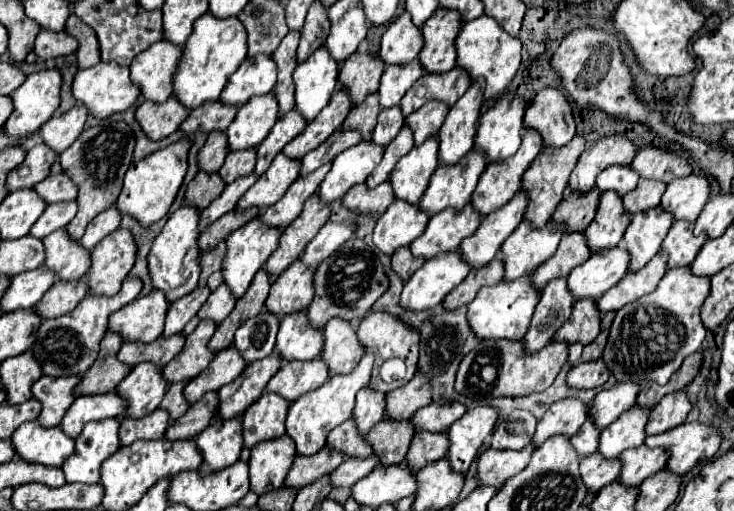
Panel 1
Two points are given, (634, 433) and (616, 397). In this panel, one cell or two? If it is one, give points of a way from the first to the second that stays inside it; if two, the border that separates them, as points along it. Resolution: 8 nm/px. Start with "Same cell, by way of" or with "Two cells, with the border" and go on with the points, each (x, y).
Two cells, with the border (601, 430), (607, 429), (608, 425), (617, 421), (624, 411), (631, 409), (636, 404)

